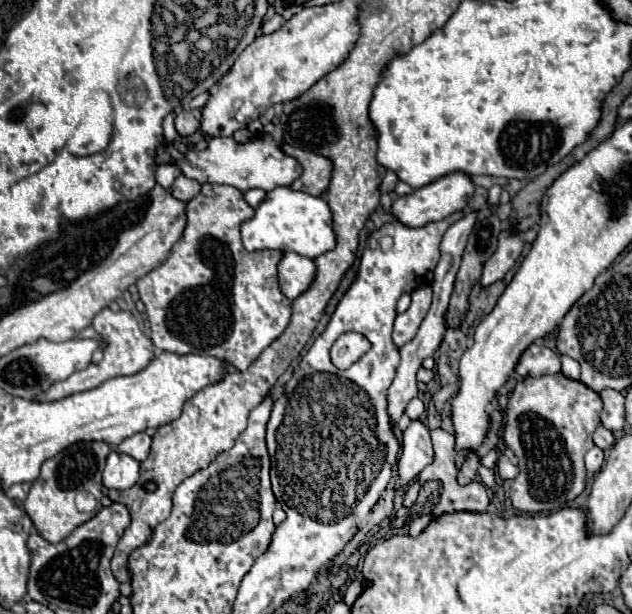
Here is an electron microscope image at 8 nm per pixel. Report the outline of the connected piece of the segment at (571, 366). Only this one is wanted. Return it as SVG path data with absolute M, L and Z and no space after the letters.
M561 356L561 364L563 364L563 374L571 380L579 380L579 364L569 358L569 356Z

